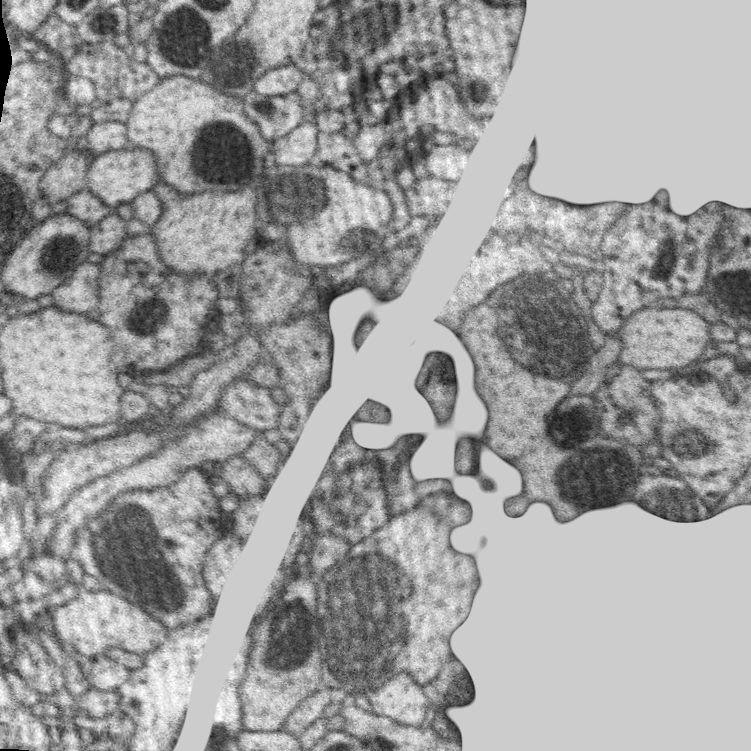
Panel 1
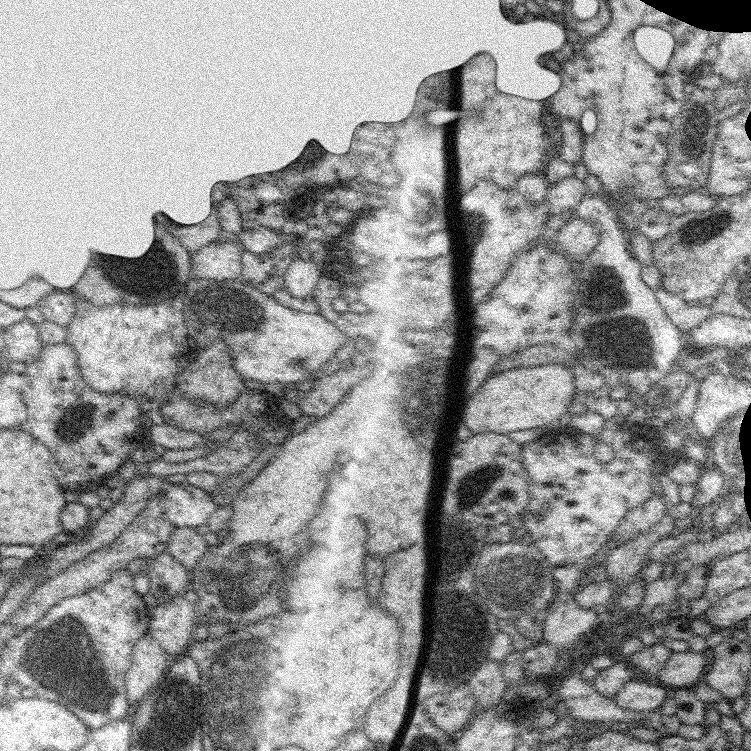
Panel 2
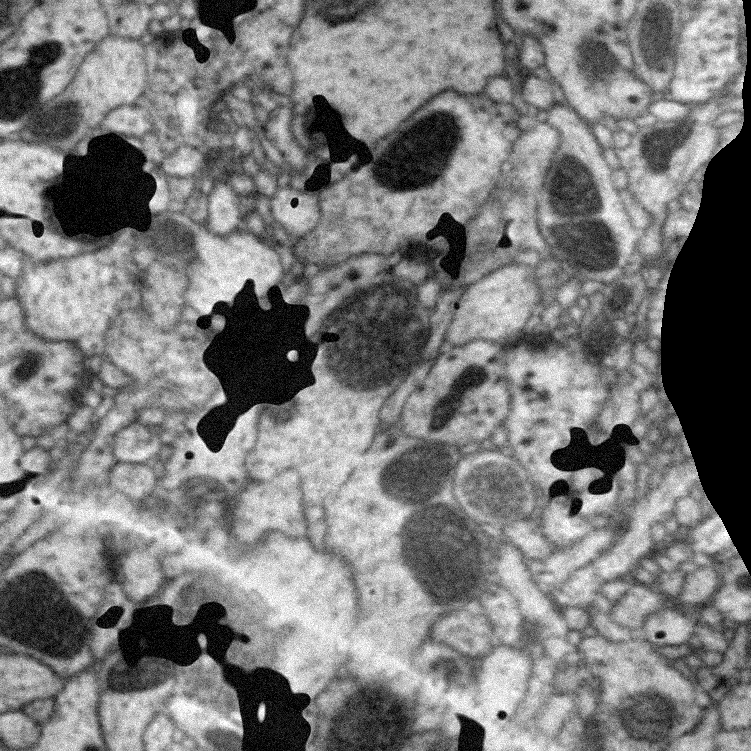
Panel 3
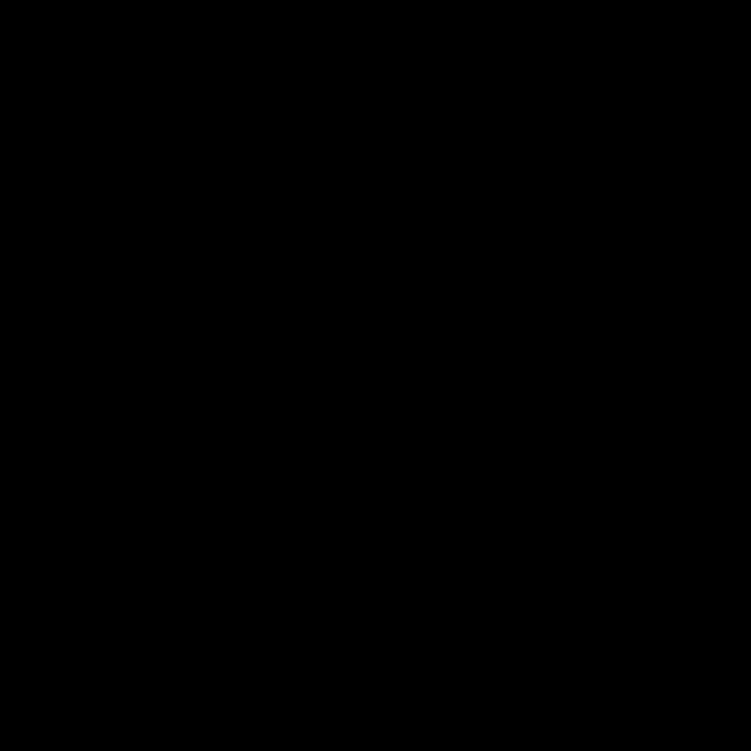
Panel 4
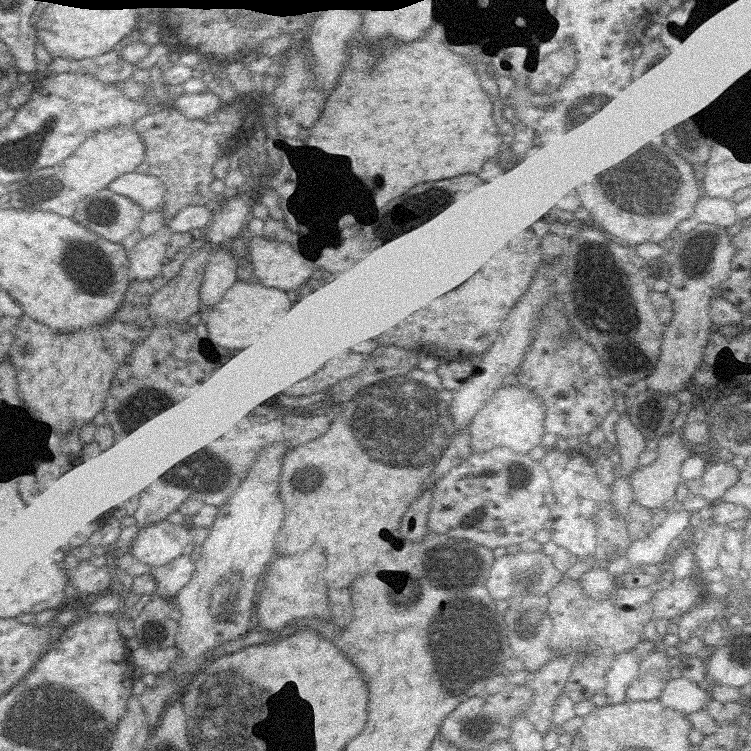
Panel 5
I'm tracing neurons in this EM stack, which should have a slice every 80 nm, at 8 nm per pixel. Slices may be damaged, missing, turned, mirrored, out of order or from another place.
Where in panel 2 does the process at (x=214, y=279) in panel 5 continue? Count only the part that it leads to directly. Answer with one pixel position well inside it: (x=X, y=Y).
(x=301, y=277)

